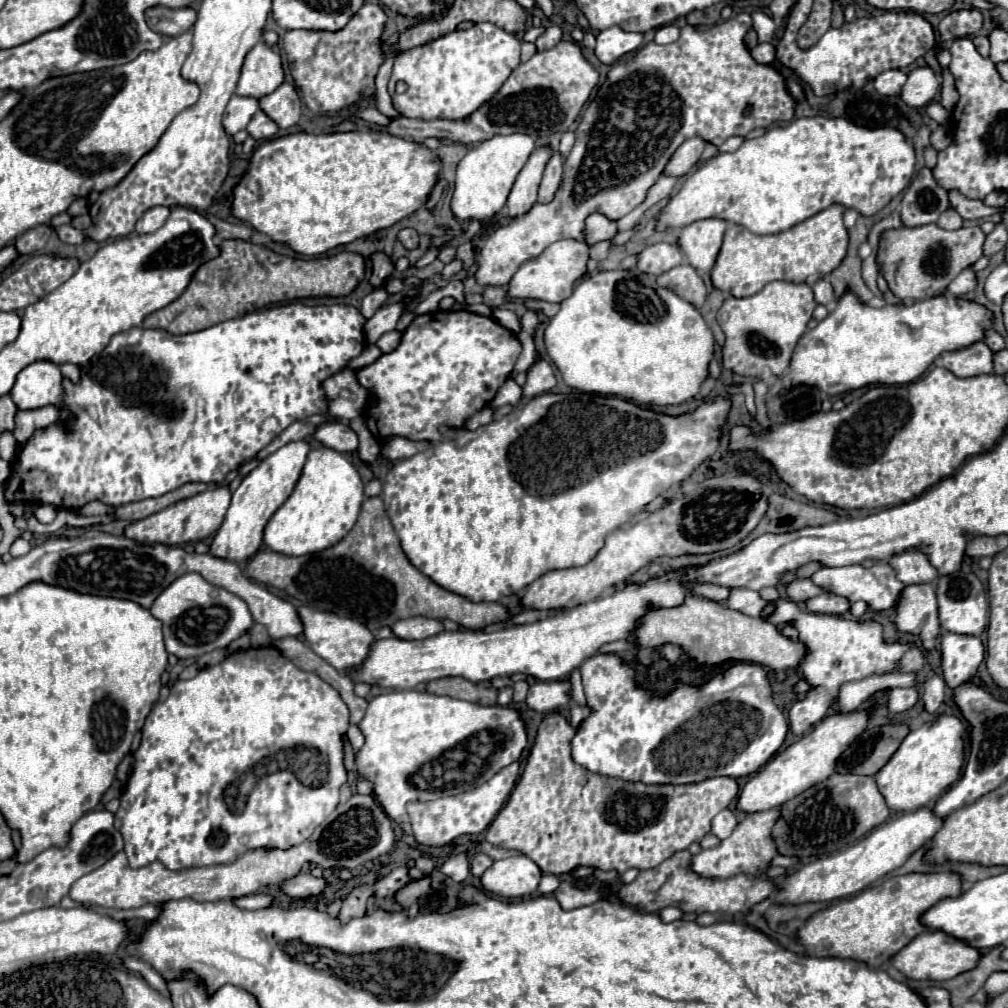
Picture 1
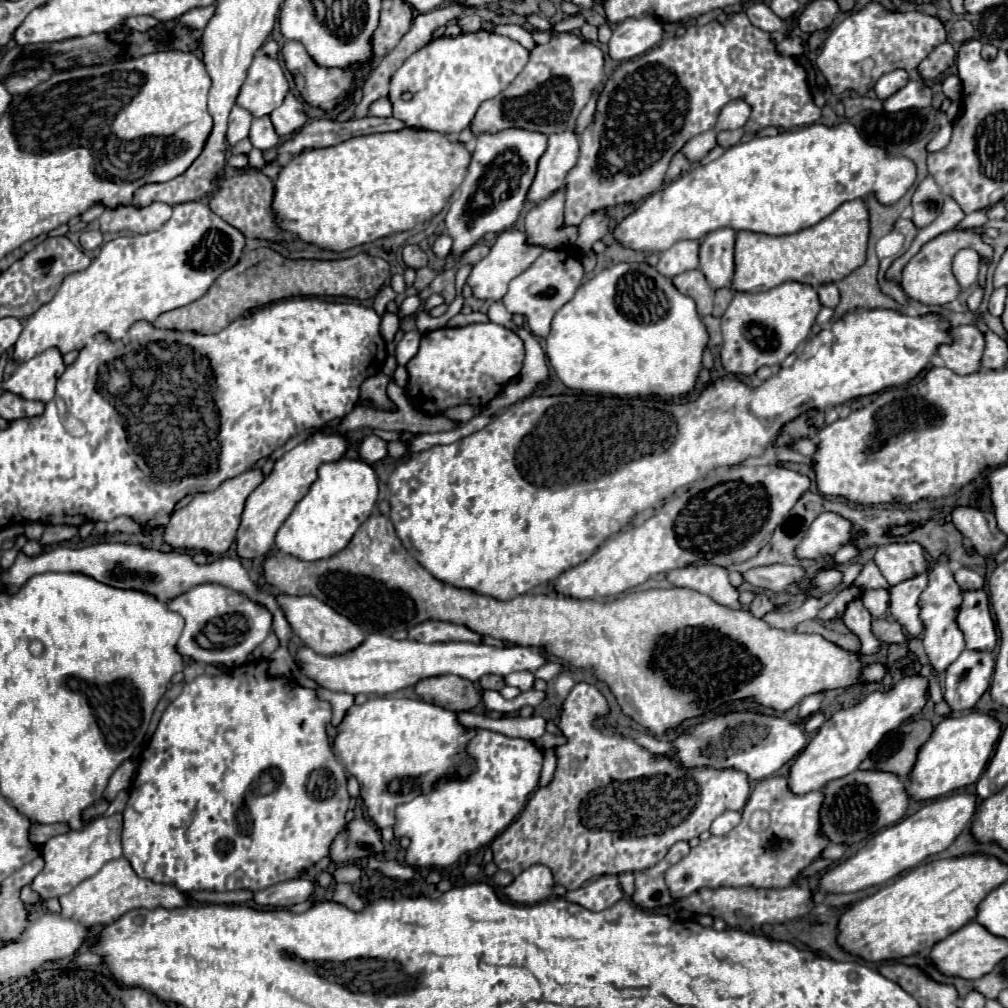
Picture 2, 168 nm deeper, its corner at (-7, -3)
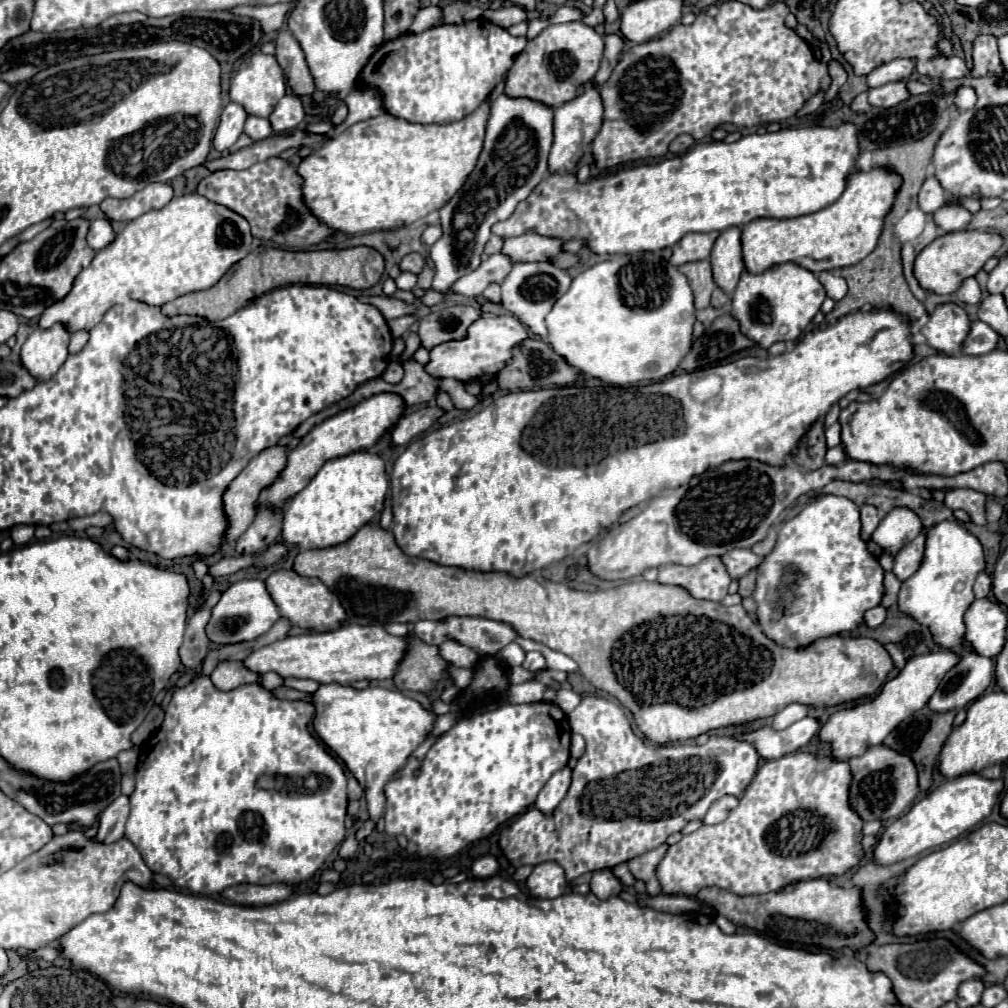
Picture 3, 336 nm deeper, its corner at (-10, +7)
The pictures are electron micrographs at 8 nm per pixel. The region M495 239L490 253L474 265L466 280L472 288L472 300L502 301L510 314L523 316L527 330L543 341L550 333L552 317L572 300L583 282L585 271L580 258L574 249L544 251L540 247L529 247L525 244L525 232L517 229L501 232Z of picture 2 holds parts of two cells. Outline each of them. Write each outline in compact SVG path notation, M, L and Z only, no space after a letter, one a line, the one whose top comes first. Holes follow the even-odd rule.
M517 229L501 232L495 239L491 244L490 253L474 265L468 280L466 280L466 284L472 288L472 300L475 301L478 298L478 303L486 300L501 301L508 290L510 281L520 275L521 272L525 272L544 252L543 248L529 247L528 244L525 244L525 232Z
M574 249L544 251L525 272L510 281L501 301L510 314L523 316L527 330L543 341L550 333L552 317L566 302L572 300L584 276L585 271Z

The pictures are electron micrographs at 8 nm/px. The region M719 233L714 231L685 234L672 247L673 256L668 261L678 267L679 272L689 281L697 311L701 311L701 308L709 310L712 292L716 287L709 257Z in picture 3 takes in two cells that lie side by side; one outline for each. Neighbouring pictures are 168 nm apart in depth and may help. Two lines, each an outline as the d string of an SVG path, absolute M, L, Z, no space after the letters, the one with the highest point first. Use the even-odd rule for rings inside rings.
M720 232L689 233L672 247L673 256L670 262L673 266L681 266L687 262L709 259L711 250Z
M709 259L687 262L678 266L678 269L689 281L689 287L694 295L695 309L697 311L701 311L701 308L709 310L712 292L716 287Z

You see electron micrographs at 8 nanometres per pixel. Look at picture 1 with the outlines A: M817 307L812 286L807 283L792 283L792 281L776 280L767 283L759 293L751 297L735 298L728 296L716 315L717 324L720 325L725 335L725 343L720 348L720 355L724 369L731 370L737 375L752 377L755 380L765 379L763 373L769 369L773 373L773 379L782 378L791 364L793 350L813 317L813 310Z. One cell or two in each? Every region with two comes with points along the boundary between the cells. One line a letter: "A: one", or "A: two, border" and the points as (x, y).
A: one

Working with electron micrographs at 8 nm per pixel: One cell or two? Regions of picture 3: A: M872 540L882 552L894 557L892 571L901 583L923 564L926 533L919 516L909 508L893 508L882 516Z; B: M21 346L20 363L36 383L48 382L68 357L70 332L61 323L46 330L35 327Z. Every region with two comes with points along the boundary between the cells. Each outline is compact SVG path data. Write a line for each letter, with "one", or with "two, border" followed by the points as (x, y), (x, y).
A: two, border (923, 532), (919, 533), (893, 556)
B: one

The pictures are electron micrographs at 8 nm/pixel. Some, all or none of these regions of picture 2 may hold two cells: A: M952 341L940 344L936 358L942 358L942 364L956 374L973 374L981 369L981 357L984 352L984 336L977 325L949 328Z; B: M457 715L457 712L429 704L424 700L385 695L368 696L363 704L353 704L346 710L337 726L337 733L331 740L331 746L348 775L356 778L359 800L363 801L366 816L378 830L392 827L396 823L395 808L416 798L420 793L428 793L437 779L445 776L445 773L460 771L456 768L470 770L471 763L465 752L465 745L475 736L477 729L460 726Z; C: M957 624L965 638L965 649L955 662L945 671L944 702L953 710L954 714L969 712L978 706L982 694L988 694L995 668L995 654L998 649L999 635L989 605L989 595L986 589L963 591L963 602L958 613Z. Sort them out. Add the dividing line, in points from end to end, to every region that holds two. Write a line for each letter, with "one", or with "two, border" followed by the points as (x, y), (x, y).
A: one
B: one
C: two, border (965, 649), (979, 651), (993, 653)

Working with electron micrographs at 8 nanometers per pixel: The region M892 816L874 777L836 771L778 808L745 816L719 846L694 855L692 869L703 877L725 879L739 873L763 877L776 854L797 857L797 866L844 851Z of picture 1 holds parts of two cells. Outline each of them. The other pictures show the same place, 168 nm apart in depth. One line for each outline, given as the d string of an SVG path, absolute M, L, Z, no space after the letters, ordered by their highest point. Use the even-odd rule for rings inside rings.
M835 771L825 781L778 807L778 818L770 830L770 840L773 840L777 854L797 857L797 866L803 866L844 851L891 816L874 777Z
M778 808L769 811L760 811L745 816L739 822L737 828L727 839L722 839L719 846L711 849L703 849L698 855L694 855L692 869L703 877L717 877L725 879L739 873L745 873L754 877L763 877L769 868L769 863L776 856L773 840L770 840L770 830L774 821L778 818Z

